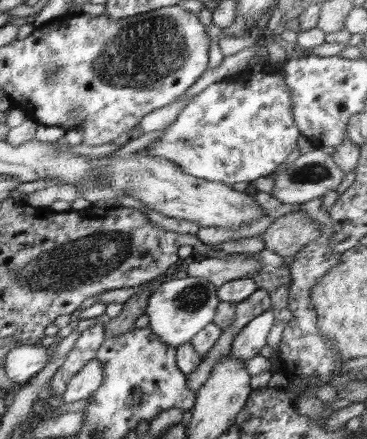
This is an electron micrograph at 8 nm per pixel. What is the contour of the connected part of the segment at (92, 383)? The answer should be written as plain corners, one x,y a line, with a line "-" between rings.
90,361
70,379
60,398
64,403
90,398
102,386
102,373
100,361

